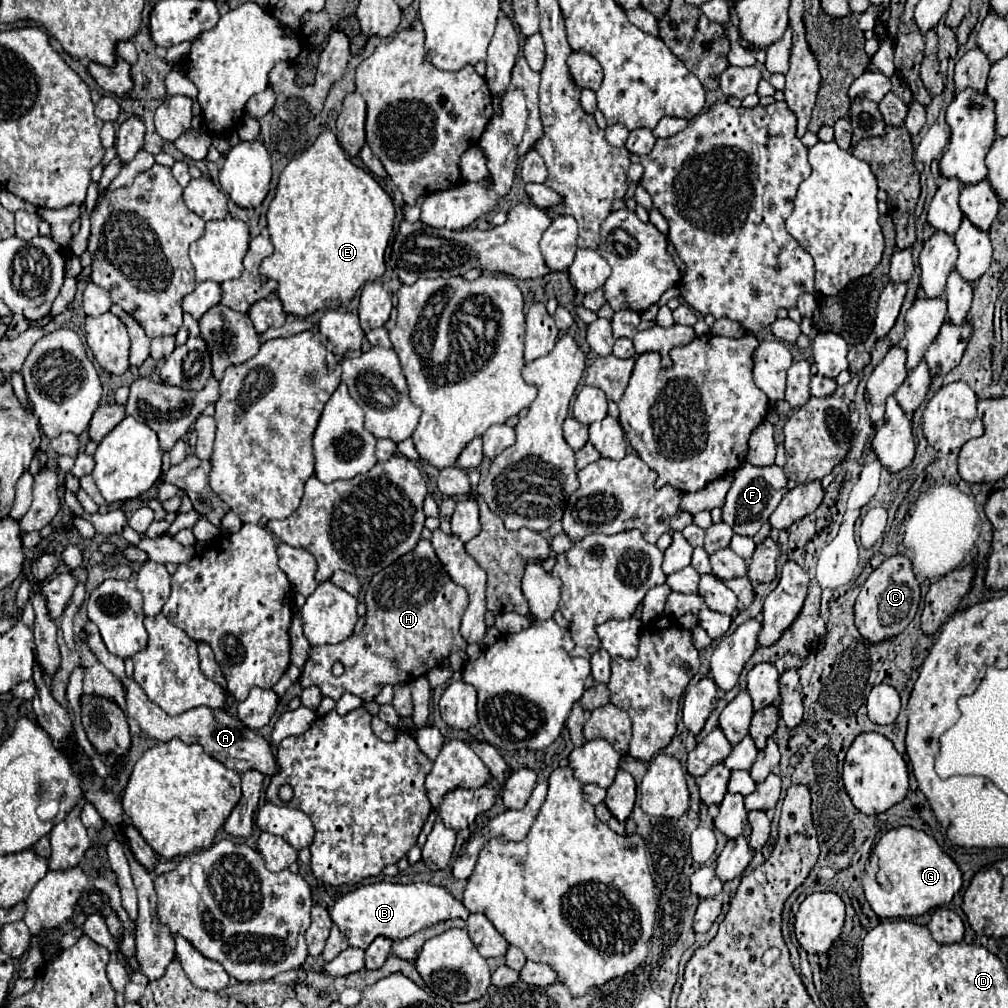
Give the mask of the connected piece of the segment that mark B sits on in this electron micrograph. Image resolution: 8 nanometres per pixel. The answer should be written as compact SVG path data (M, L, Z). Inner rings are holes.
M375 882L355 888L353 892L343 894L331 912L331 920L335 926L349 936L353 948L365 950L377 936L385 936L391 940L403 940L427 926L437 922L469 916L467 908L451 896L451 892L443 886L433 886L427 882L415 884L391 884L391 882Z

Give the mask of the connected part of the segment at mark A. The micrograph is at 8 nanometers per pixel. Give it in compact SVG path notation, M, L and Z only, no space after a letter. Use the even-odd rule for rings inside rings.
M99 632L89 634L87 644L89 644L91 652L97 656L97 660L99 660L117 680L121 680L121 684L125 686L127 716L135 718L135 720L139 722L141 730L143 730L147 736L151 736L151 738L155 738L155 740L159 740L159 742L169 742L171 738L177 736L177 738L179 738L181 742L185 742L185 744L201 744L203 750L205 750L209 756L213 756L215 760L219 760L221 764L225 764L227 768L231 768L231 770L235 770L235 772L239 772L239 774L243 774L243 772L247 772L247 770L251 770L251 768L255 768L255 770L259 770L259 772L263 772L263 774L267 774L267 776L271 776L271 772L275 772L275 756L273 756L273 752L271 752L269 742L267 742L263 736L259 736L257 732L245 728L231 712L227 712L227 710L211 710L211 708L207 708L207 706L199 706L199 708L191 708L191 710L187 710L187 712L183 712L183 714L171 716L171 714L167 714L165 710L161 710L155 702L151 702L151 700L147 698L147 694L141 690L141 686L139 686L133 678L127 678L127 676L125 676L123 658L113 656L113 654L107 652L107 648L105 648L105 644L103 644Z

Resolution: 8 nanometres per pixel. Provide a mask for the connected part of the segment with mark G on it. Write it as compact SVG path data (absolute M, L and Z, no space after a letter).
M911 826L889 830L873 848L873 864L863 874L867 902L879 918L913 918L937 906L949 904L961 890L961 872L957 864L939 848L933 836Z

